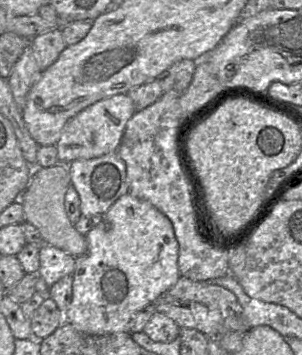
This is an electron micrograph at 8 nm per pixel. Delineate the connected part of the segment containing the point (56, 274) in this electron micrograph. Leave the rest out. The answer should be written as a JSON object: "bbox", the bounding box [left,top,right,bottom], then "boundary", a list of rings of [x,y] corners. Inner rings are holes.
{"bbox":[38,244,76,287],"boundary":[[[49,244],[40,247],[39,261],[38,274],[49,287],[64,276],[72,275],[76,265],[74,256]]]}

